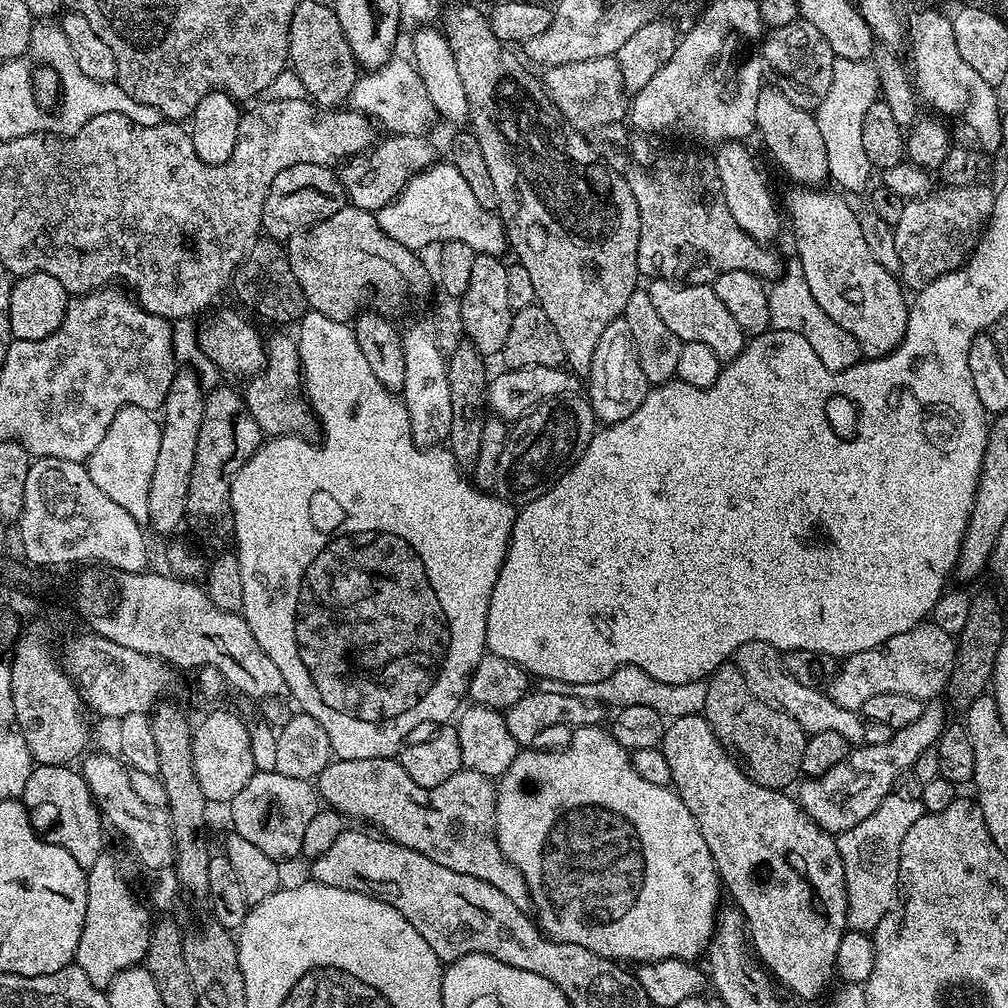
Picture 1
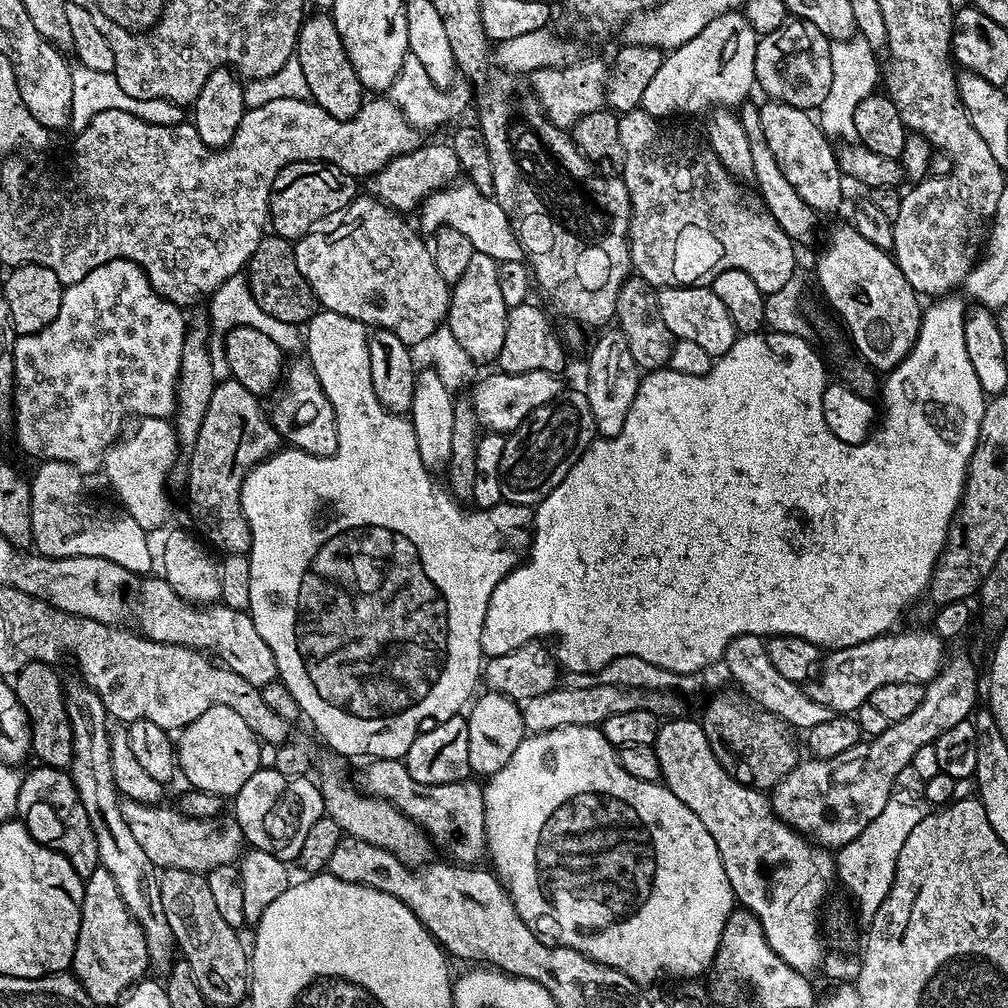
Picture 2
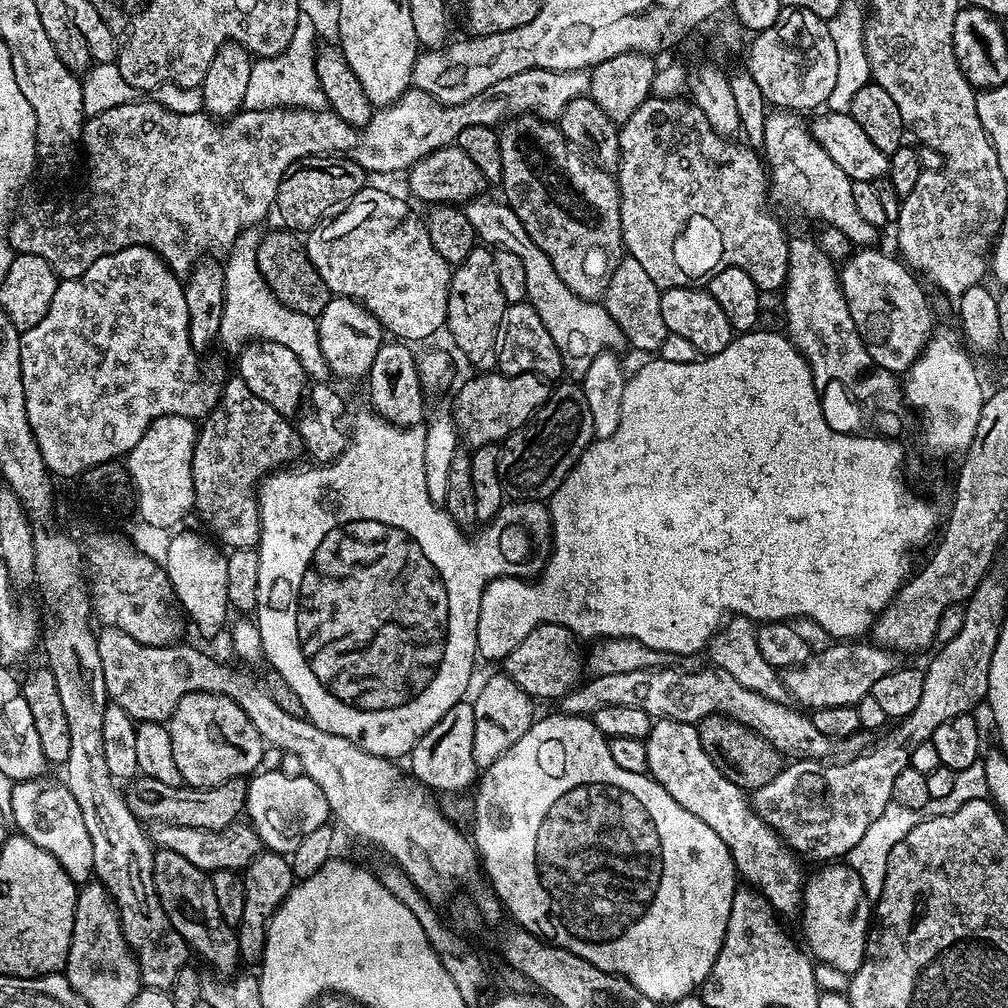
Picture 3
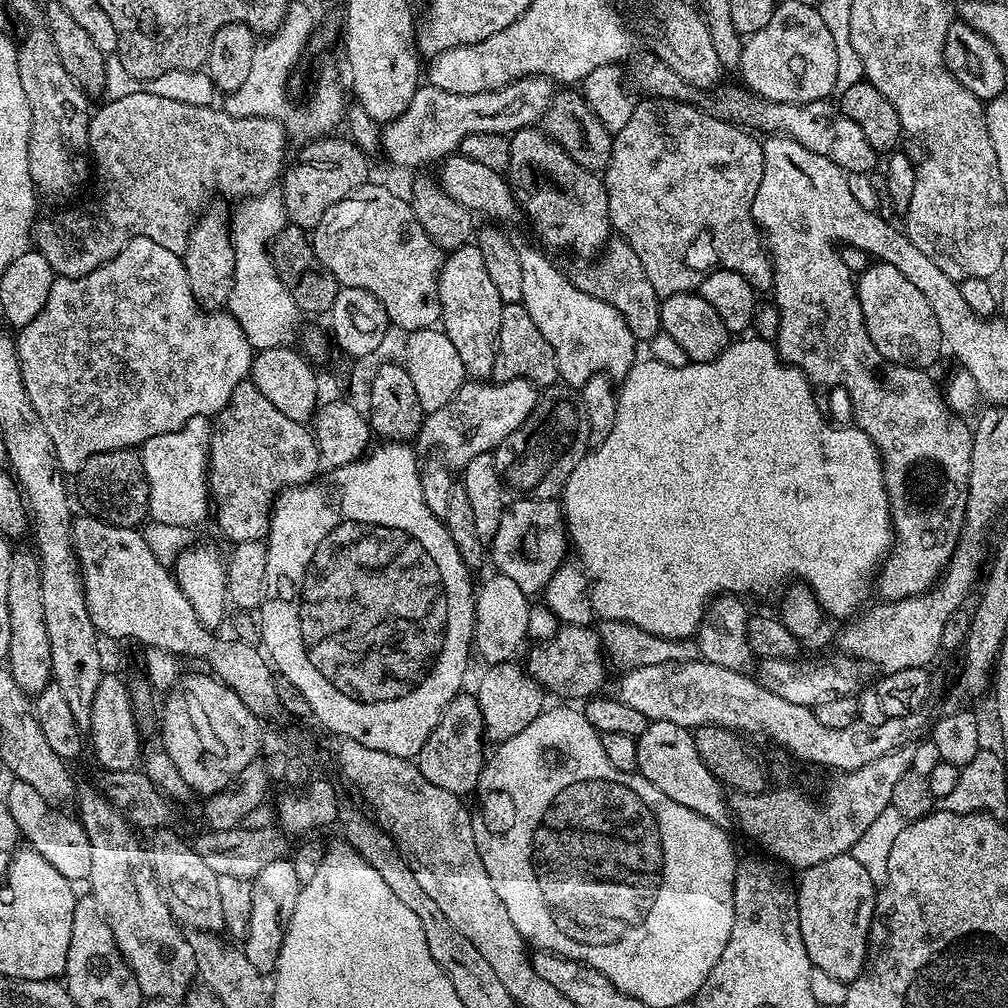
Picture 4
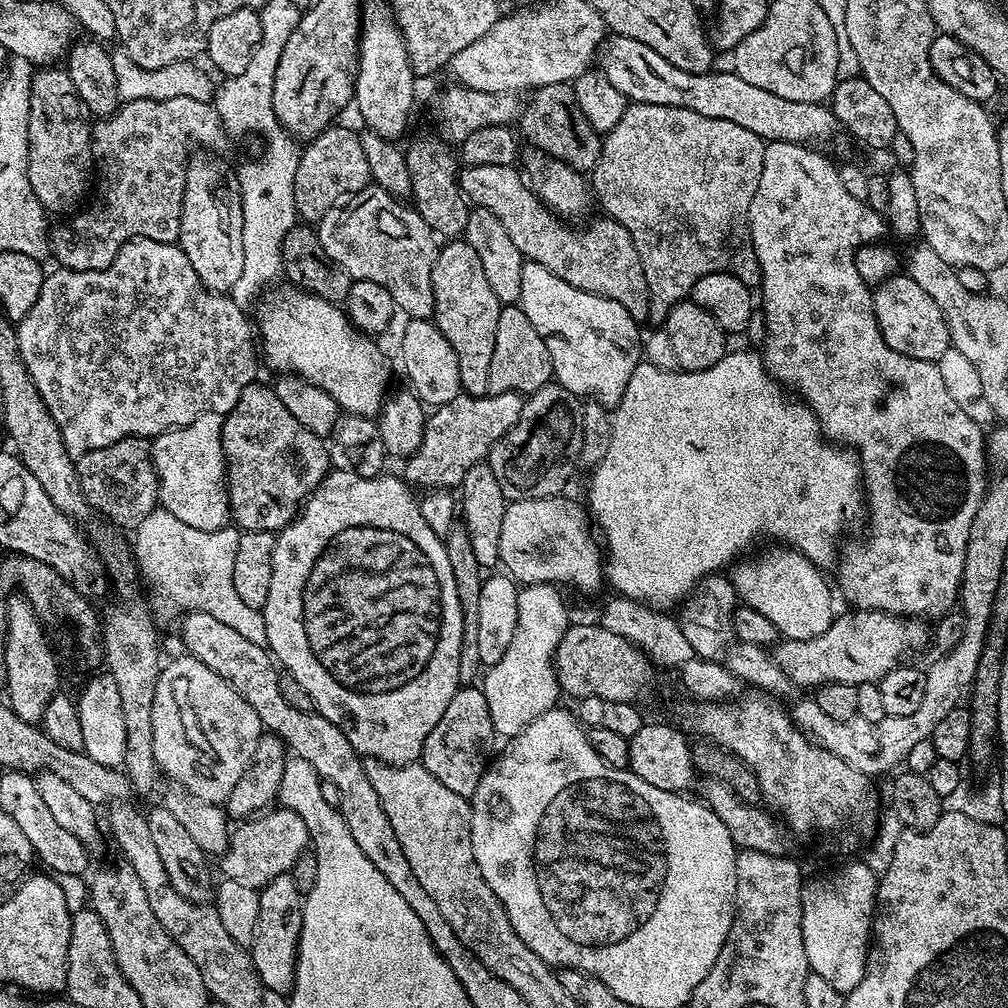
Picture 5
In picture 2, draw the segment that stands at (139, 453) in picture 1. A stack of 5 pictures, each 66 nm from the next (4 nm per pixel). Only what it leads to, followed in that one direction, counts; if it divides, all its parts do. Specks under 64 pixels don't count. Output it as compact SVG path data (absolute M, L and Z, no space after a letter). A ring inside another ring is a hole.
M145 416L137 424L140 425L132 433L129 431L104 453L102 465L104 476L121 500L123 511L129 512L144 532L155 534L168 520L168 475L176 464L178 441L171 419Z

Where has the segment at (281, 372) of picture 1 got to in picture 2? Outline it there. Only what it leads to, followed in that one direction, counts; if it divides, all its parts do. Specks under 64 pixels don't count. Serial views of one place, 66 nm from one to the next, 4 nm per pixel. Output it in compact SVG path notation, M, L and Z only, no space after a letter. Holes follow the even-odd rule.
M300 358L287 365L282 383L275 393L270 419L278 430L281 439L291 447L315 456L332 456L338 446L338 426L334 406L330 406L330 398L322 390L312 365L307 359Z

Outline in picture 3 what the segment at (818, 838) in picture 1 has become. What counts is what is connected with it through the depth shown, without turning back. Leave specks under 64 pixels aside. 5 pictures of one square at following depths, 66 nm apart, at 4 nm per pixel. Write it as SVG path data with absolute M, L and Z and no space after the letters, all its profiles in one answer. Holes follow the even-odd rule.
M656 720L650 734L643 741L646 746L647 775L656 780L658 786L662 786L662 790L666 790L666 794L670 794L670 798L674 798L674 802L678 802L678 806L682 806L682 810L690 810L690 814L694 814L694 818L702 818L702 822L706 822L706 826L710 826L710 830L714 830L714 834L718 834L718 838L722 838L722 842L726 844L726 850L730 852L730 858L734 860L739 879L747 887L764 896L768 905L781 917L787 918L792 915L795 917L802 908L806 883L806 872L804 874L800 869L801 857L788 847L778 833L770 826L766 826L766 822L762 822L762 818L758 818L758 814L752 809L752 801L746 795L745 789L734 786L734 782L730 782L730 778L726 778L722 774L722 770L718 770L718 766L714 766L714 762L710 762L710 754L706 754L706 750L702 750L699 727L677 720Z

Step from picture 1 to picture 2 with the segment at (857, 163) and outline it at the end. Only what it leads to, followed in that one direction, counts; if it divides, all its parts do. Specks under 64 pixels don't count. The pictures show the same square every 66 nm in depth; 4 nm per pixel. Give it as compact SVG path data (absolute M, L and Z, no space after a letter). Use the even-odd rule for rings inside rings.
M853 34L849 40L831 41L830 50L830 94L820 104L818 109L818 123L820 129L830 138L841 136L841 141L848 142L856 135L854 130L854 110L858 110L858 102L862 98L873 95L877 91L876 83L882 80L882 64L878 61L878 54L866 42L866 38Z

